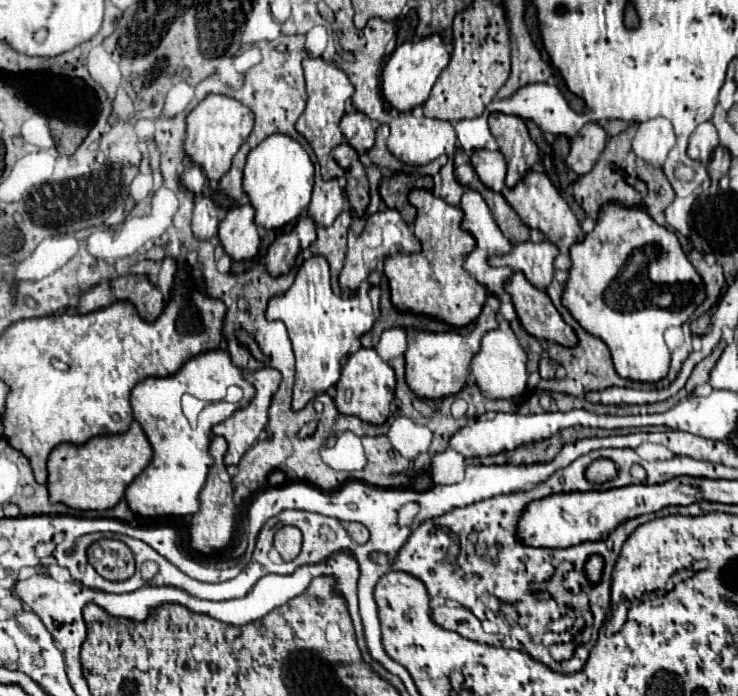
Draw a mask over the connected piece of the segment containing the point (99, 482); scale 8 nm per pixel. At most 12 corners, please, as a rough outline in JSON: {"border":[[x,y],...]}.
{"border":[[137,421],[119,435],[59,445],[51,503],[105,511],[149,465]]}

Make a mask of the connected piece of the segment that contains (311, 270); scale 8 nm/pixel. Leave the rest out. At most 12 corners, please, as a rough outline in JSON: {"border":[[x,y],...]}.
{"border":[[325,257],[307,259],[267,319],[297,357],[293,411],[341,377],[353,341],[380,315],[331,291]]}

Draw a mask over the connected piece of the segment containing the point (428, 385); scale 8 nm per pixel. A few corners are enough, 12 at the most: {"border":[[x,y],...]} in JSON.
{"border":[[489,295],[467,337],[409,333],[407,385],[417,397],[457,395],[481,337],[497,327]]}

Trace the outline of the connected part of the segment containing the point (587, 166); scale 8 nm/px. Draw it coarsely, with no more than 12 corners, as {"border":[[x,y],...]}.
{"border":[[587,123],[571,139],[567,165],[585,175],[593,169],[607,135]]}

